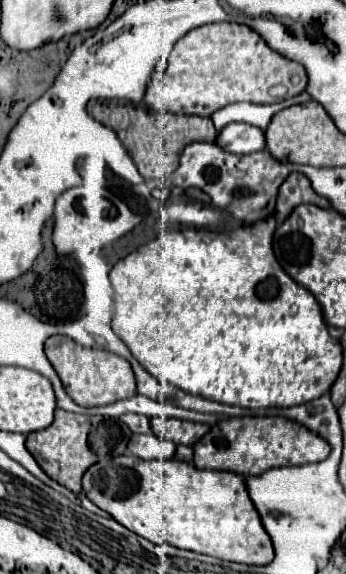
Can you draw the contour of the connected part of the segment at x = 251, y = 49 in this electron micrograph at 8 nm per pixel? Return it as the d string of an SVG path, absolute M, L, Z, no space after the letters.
M218 21L192 29L176 43L166 71L152 75L144 103L158 113L208 117L238 101L274 103L270 97L270 87L274 85L284 85L288 99L306 89L308 75L300 63L270 49L252 27L234 21Z

